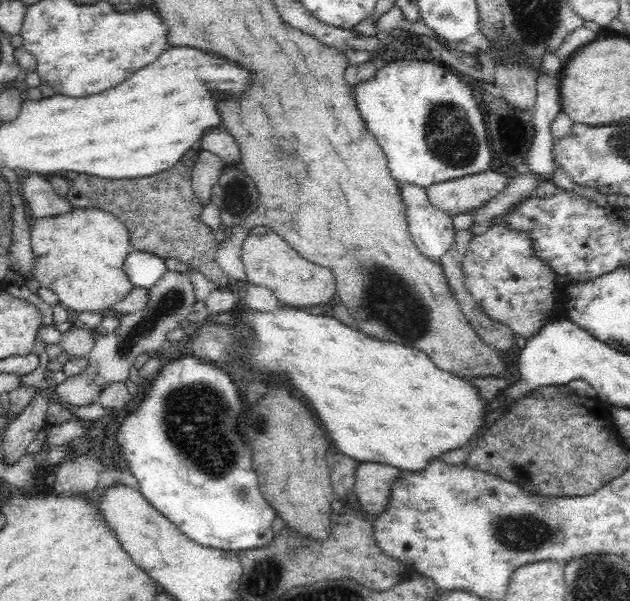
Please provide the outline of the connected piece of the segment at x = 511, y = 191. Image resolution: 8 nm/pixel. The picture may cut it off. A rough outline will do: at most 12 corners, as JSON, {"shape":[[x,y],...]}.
{"shape":[[534,173],[511,178],[500,194],[471,210],[476,236],[494,217],[534,194],[551,176]]}

